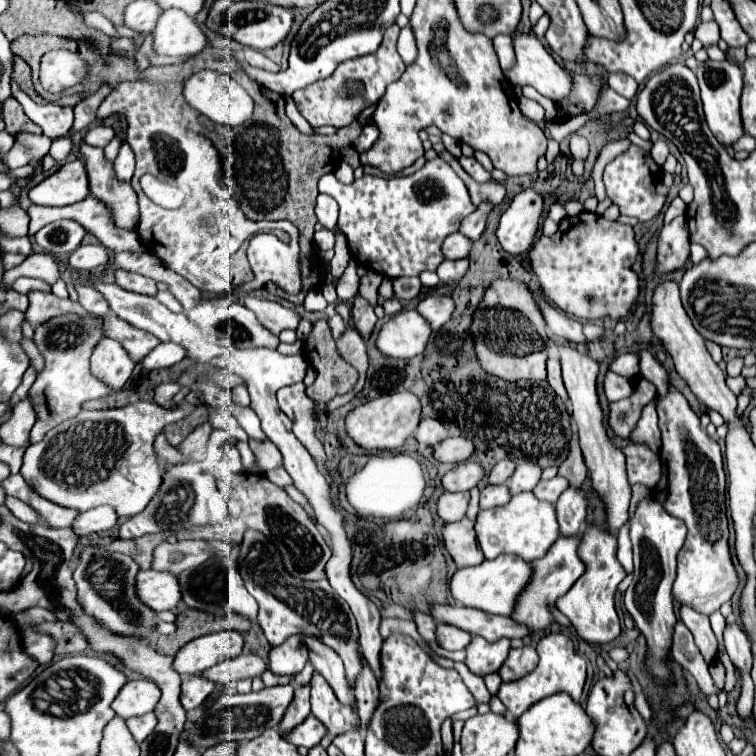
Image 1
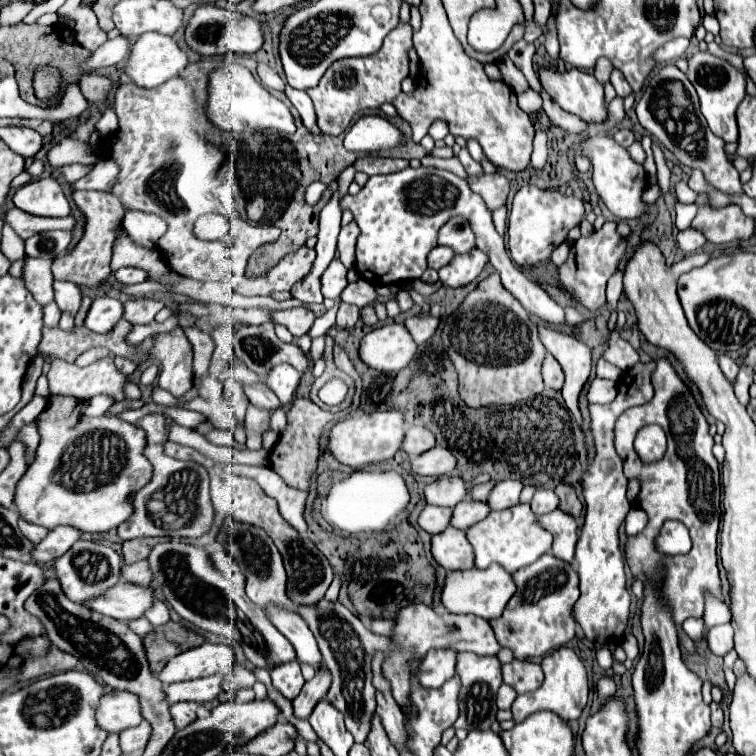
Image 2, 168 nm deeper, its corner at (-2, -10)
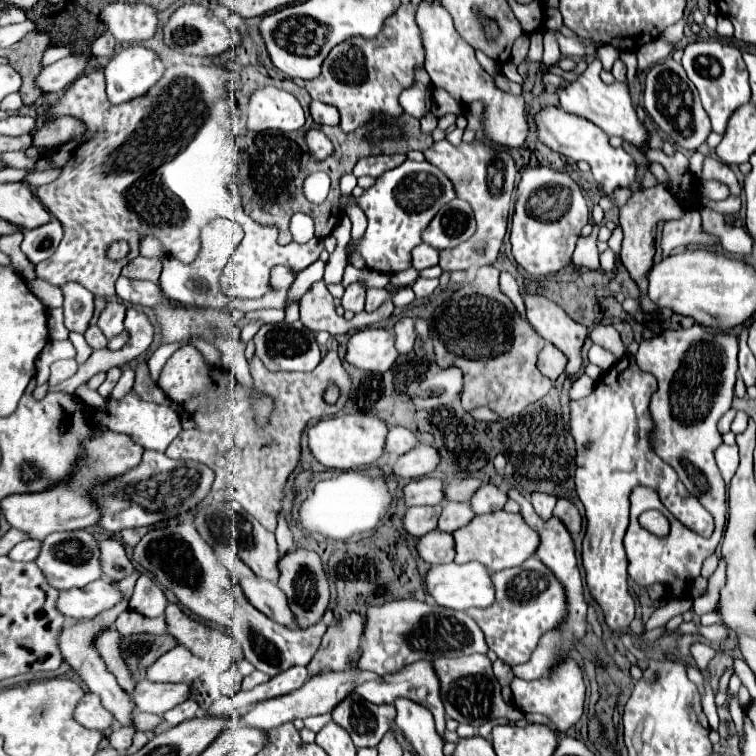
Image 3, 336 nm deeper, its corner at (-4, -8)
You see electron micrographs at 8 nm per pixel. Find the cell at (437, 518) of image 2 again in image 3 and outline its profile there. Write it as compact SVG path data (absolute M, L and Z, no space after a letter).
M413 506L405 514L405 528L409 534L421 538L437 528L441 506Z

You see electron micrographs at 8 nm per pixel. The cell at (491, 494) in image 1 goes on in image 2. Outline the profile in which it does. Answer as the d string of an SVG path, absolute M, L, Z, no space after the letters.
M471 498L461 500L455 508L453 508L453 516L451 516L451 526L457 530L467 530L473 524L477 524L479 520L483 520L489 514L489 506L485 502L477 502Z

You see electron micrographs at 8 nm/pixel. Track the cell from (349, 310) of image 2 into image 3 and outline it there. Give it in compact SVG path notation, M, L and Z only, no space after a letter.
M351 284L345 290L345 296L341 298L341 306L345 310L351 310L353 314L363 312L363 304L365 304L365 286L363 284Z

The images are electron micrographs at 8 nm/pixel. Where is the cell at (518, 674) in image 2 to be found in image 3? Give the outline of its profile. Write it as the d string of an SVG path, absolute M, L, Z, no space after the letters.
M495 660L495 662L493 662L493 672L495 672L495 676L497 676L497 680L499 680L501 686L509 686L511 680L515 678L511 666L505 664L503 660Z

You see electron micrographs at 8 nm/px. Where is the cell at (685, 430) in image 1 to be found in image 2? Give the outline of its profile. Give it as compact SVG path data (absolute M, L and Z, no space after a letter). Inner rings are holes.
M657 358L651 380L655 386L653 400L629 408L615 426L615 448L619 456L625 458L625 476L629 480L639 480L635 504L649 516L649 524L643 532L627 536L625 560L635 578L643 582L653 580L657 584L661 602L671 608L673 622L681 624L691 616L703 616L703 590L721 596L717 568L717 526L721 518L719 464L711 452L713 436L709 434L709 424L689 386L677 376L669 358ZM645 424L659 424L667 434L667 452L659 462L641 462L633 448L633 440ZM665 520L679 520L689 528L693 540L693 550L689 554L667 558L667 554L657 552L655 538Z

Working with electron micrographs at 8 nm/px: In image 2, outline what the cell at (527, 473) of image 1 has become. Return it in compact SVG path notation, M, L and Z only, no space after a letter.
M503 480L497 482L487 496L487 504L491 510L505 510L519 502L519 494L523 490L523 484L519 480Z

